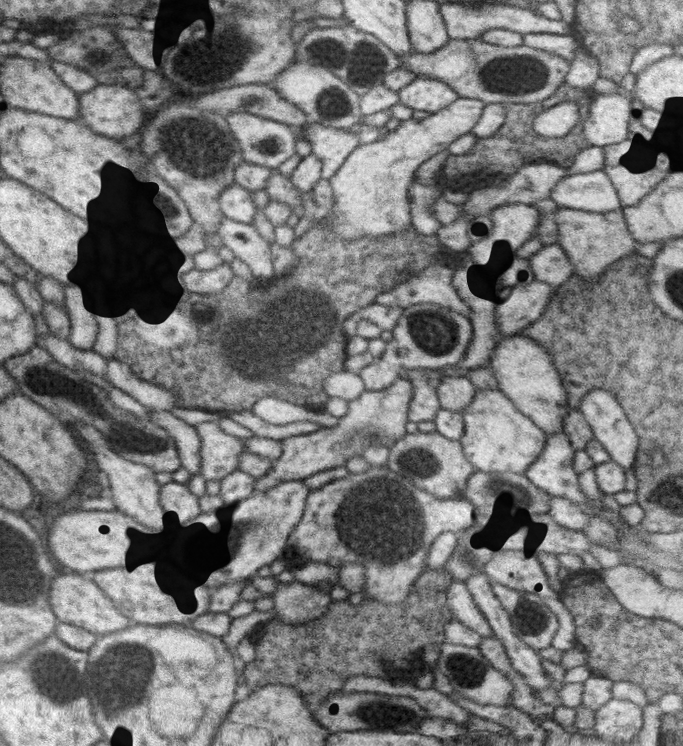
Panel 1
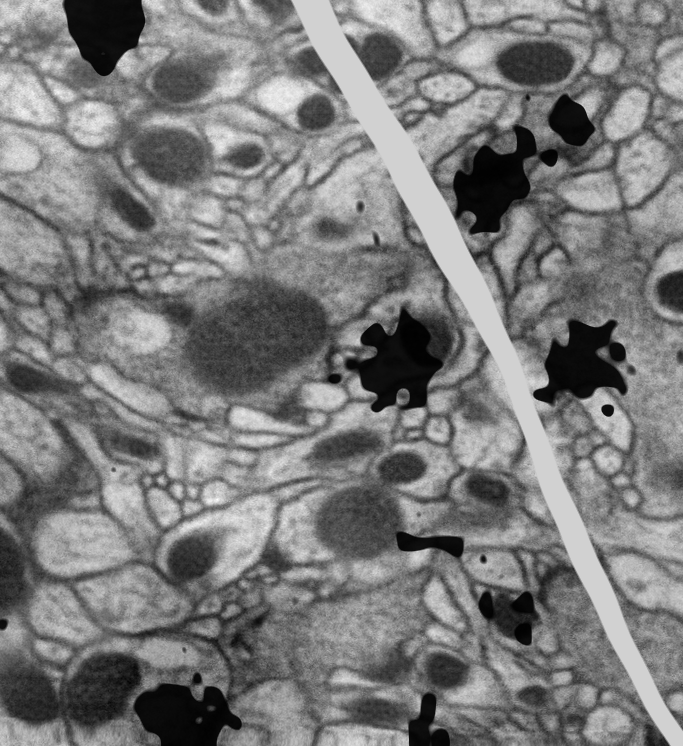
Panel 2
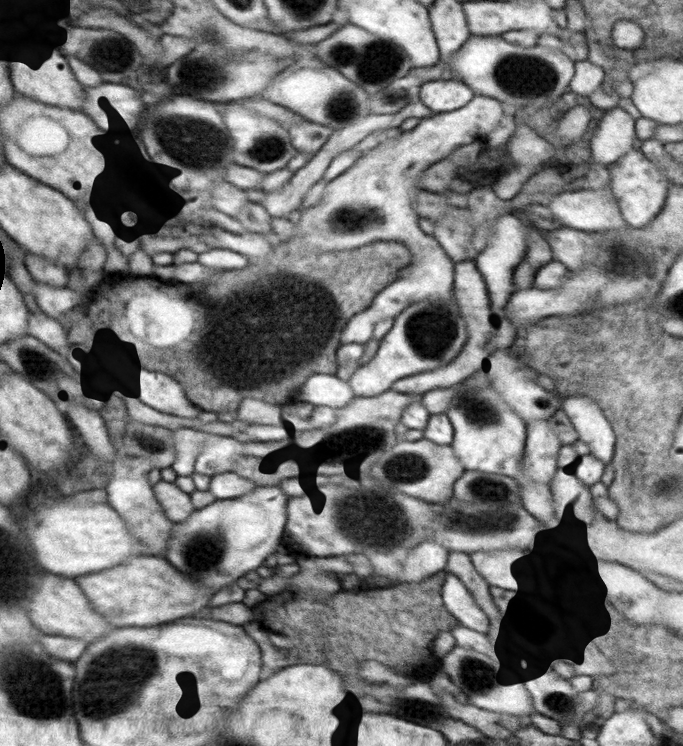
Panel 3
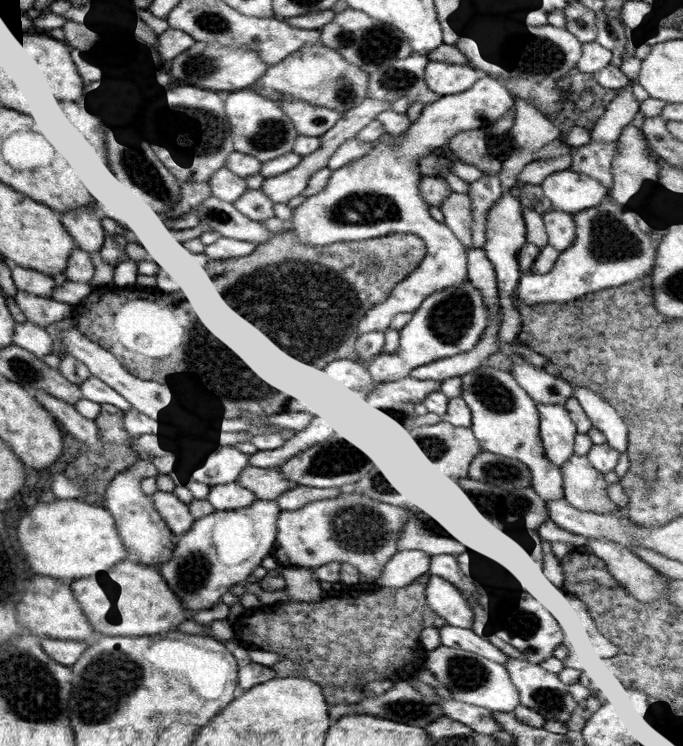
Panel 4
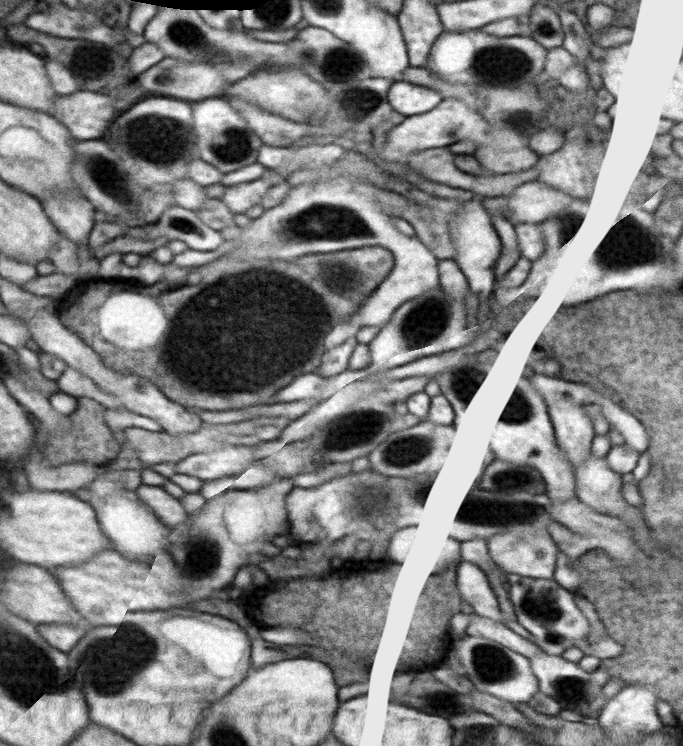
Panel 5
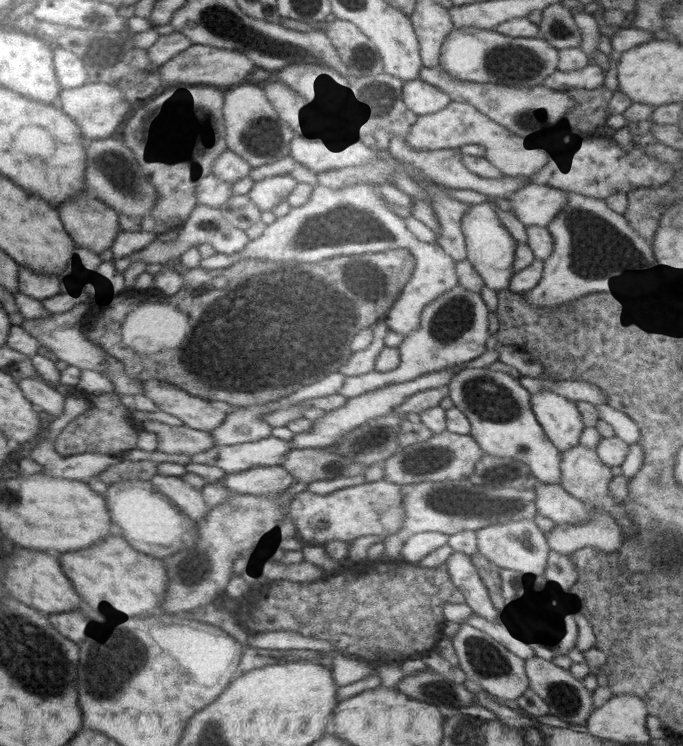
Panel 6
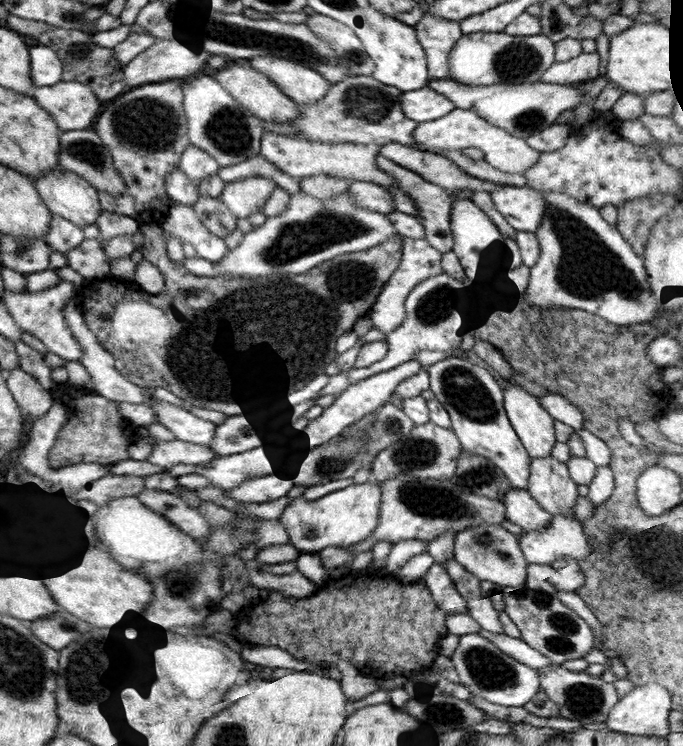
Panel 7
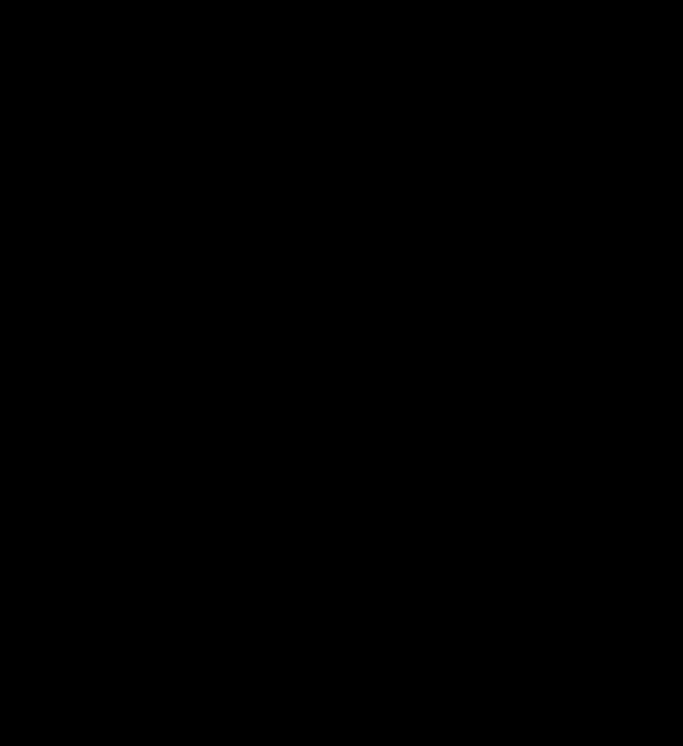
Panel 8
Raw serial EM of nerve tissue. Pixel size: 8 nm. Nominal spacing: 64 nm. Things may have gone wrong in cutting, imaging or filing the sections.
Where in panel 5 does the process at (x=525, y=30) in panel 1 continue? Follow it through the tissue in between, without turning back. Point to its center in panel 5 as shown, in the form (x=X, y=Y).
(x=467, y=14)

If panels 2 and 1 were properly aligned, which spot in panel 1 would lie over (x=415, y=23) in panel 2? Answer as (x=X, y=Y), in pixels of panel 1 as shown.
(x=400, y=31)

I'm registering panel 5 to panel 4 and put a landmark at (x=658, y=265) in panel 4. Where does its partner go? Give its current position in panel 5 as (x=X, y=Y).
(x=669, y=268)

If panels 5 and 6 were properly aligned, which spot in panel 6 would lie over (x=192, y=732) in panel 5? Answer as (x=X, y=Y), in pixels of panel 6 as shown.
(x=181, y=741)

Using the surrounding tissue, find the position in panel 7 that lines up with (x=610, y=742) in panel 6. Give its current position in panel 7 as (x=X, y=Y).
(x=631, y=737)

